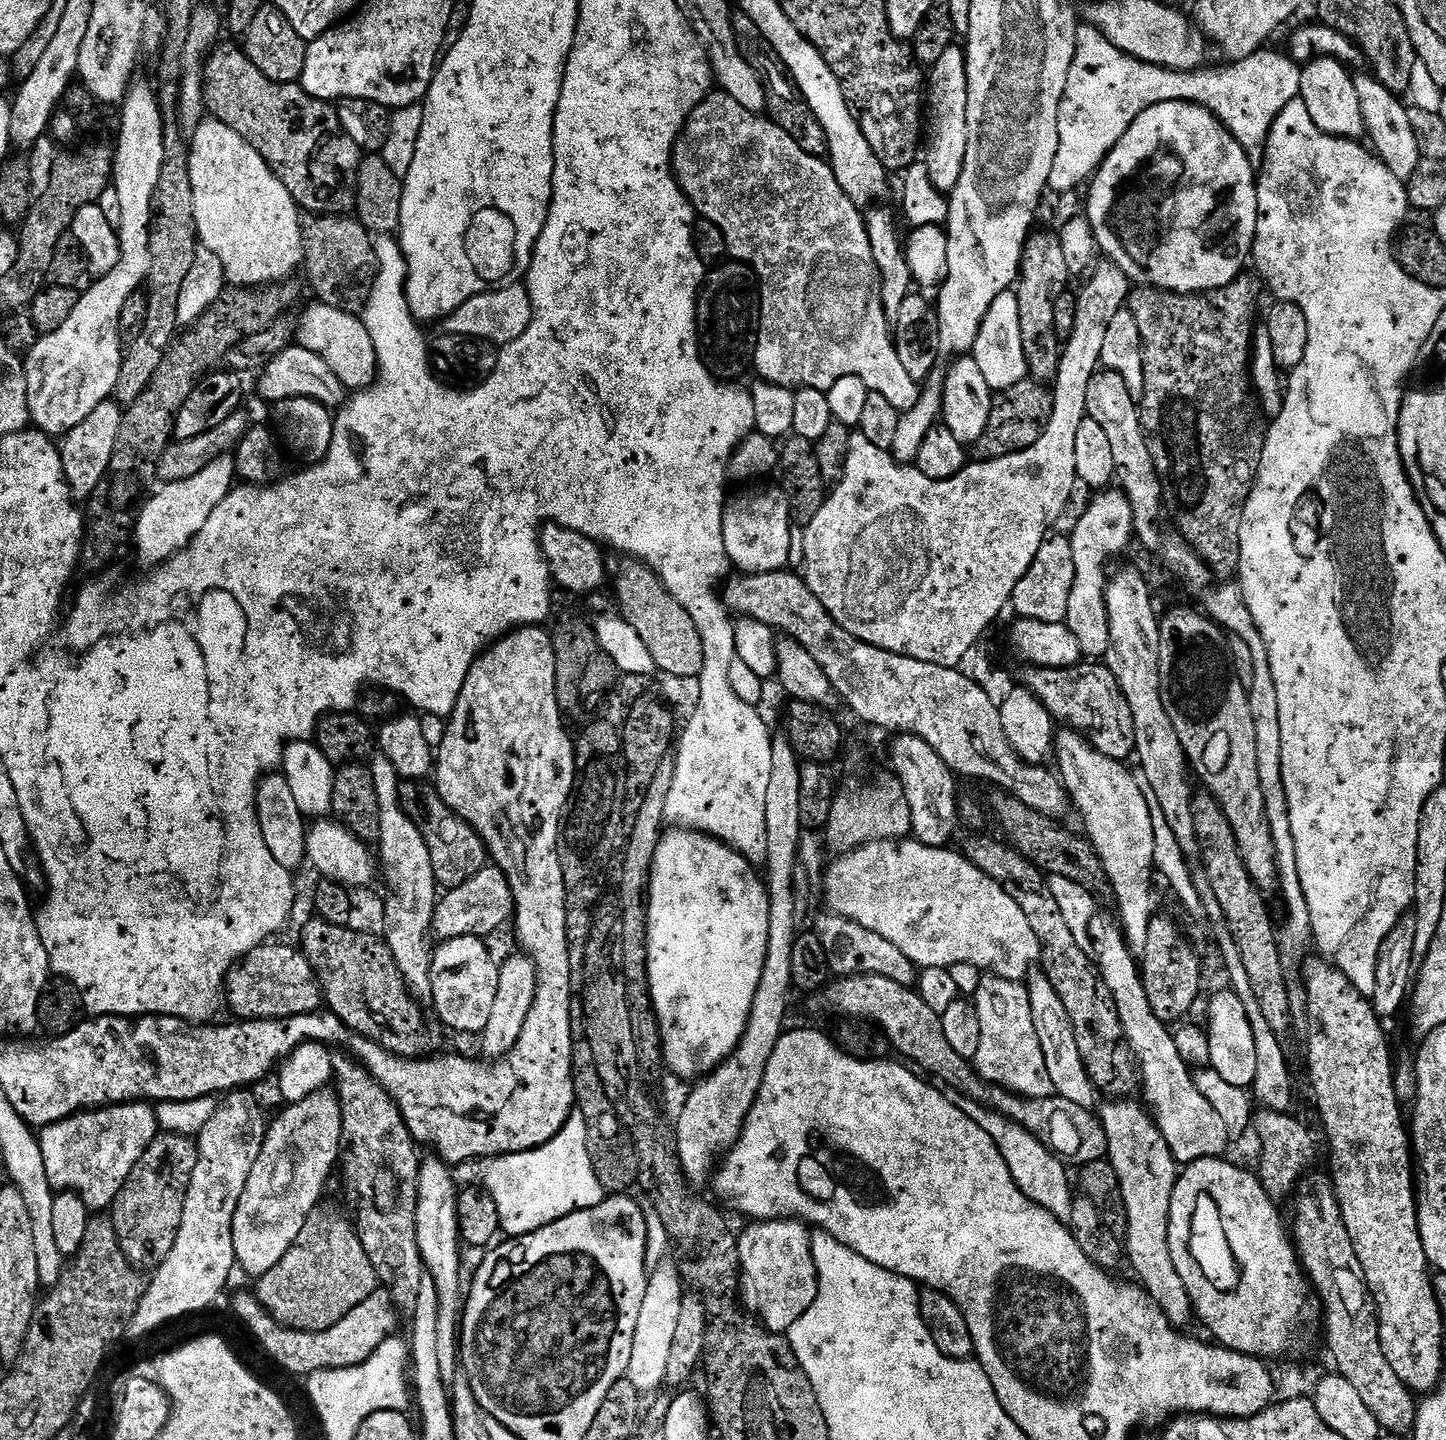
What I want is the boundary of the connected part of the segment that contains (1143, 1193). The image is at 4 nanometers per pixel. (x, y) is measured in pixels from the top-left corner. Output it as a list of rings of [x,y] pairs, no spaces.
[[[1125,1098],[1107,1101],[1098,1115],[1107,1138],[1107,1160],[1119,1180],[1123,1206],[1127,1212],[1124,1230],[1125,1257],[1136,1272],[1139,1285],[1164,1312],[1173,1327],[1184,1328],[1193,1319],[1192,1303],[1174,1265],[1169,1246],[1170,1200],[1178,1175],[1178,1165],[1169,1144],[1149,1111]]]

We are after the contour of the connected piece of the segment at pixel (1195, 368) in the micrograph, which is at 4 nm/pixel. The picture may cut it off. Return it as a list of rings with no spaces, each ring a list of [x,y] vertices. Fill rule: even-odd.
[[[1238,278],[1218,290],[1194,292],[1191,296],[1161,292],[1155,286],[1136,286],[1126,301],[1127,311],[1138,324],[1142,346],[1144,393],[1138,398],[1140,424],[1161,480],[1163,507],[1172,508],[1175,527],[1186,534],[1189,546],[1220,580],[1231,581],[1237,575],[1240,519],[1244,501],[1256,482],[1266,435],[1266,420],[1250,383],[1255,296],[1244,278]]]

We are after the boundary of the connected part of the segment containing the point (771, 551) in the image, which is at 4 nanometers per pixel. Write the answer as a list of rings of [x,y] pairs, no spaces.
[[[760,488],[757,492],[740,492],[733,500],[731,497],[724,505],[722,534],[733,569],[744,574],[781,571],[788,563],[794,535],[794,521],[783,491]]]

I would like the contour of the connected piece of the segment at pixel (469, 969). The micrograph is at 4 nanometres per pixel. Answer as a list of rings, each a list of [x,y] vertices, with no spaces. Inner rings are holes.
[[[463,936],[443,941],[432,953],[430,1004],[436,1007],[437,1018],[456,1032],[480,1034],[490,1022],[490,1010],[498,994],[500,964],[484,944],[487,943],[479,936]]]

